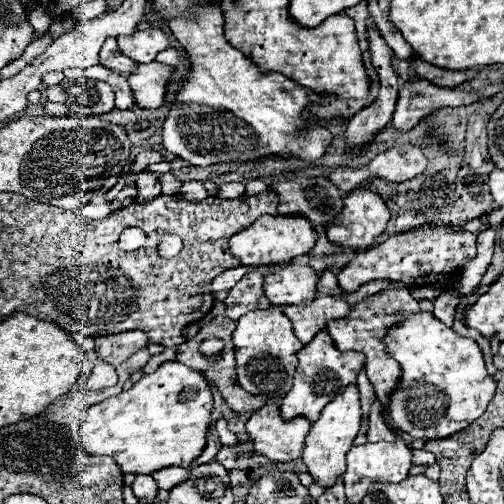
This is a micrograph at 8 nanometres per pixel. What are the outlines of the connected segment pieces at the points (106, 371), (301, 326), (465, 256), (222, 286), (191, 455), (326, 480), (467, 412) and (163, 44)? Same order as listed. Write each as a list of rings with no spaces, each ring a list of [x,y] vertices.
[[[98,362],[90,376],[88,376],[88,382],[86,382],[86,388],[88,390],[104,390],[104,388],[110,388],[118,382],[118,376],[116,376],[116,370],[114,366],[106,364],[106,362]]]
[[[318,294],[308,306],[278,306],[280,312],[286,312],[286,316],[294,324],[294,334],[302,344],[308,344],[318,330],[326,326],[328,318],[342,318],[348,316],[350,306],[334,296]]]
[[[444,226],[436,228],[420,228],[414,232],[390,236],[386,242],[366,248],[354,256],[352,262],[348,262],[338,272],[338,284],[346,292],[354,292],[358,286],[370,280],[396,280],[404,282],[406,286],[424,286],[434,284],[436,276],[440,274],[452,274],[462,270],[464,264],[468,264],[476,256],[476,236],[470,232],[458,230],[450,232]]]
[[[236,266],[232,270],[226,270],[222,274],[218,274],[216,280],[212,280],[212,292],[214,292],[214,298],[216,300],[224,300],[226,298],[226,292],[248,272],[250,268],[248,266]]]
[[[164,362],[130,390],[90,406],[78,444],[90,454],[112,456],[124,474],[152,474],[166,466],[188,468],[206,446],[212,404],[210,386],[200,372],[180,362]]]
[[[350,384],[330,404],[324,406],[320,418],[312,424],[304,442],[302,460],[308,472],[314,476],[314,480],[318,480],[324,488],[334,484],[334,480],[338,480],[346,470],[346,454],[352,448],[352,442],[360,430],[360,422],[362,422],[362,404],[360,404],[358,386]]]
[[[418,312],[390,326],[384,346],[402,368],[396,388],[388,394],[388,402],[382,408],[382,418],[392,430],[422,440],[446,438],[484,414],[496,382],[486,372],[482,350],[472,338],[458,336],[430,312]]]
[[[160,28],[138,30],[130,36],[118,36],[118,48],[134,62],[146,64],[152,62],[160,50],[168,48],[168,36]]]

